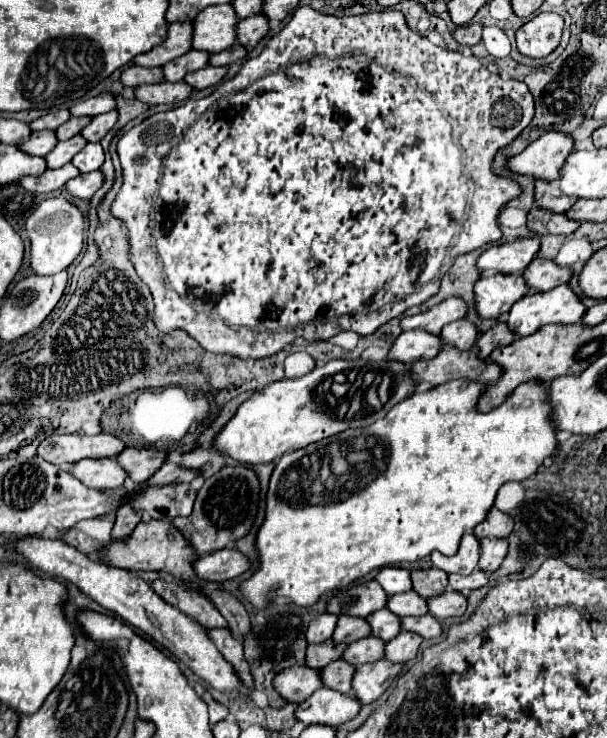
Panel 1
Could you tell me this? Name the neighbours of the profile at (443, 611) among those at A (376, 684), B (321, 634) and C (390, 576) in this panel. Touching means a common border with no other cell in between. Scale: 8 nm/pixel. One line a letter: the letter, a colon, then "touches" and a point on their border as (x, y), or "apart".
A: apart
B: apart
C: apart

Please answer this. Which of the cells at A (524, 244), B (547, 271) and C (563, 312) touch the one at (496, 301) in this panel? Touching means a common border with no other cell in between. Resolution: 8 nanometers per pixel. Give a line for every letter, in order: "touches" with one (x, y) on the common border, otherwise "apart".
A: touches (510, 273)
B: touches (526, 281)
C: touches (514, 303)

